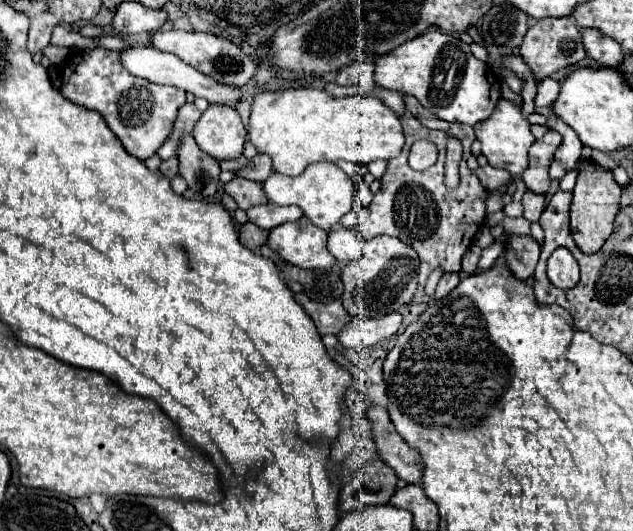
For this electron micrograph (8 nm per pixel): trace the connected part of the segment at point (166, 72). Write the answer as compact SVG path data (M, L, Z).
M131 47L131 49L123 49L119 51L119 61L123 61L123 65L127 67L127 71L131 75L149 79L153 83L163 83L163 85L175 85L187 93L193 93L195 97L203 97L209 103L223 103L223 105L235 105L241 99L241 91L237 87L229 87L229 85L221 85L215 83L213 79L209 79L207 75L199 73L197 69L193 69L191 65L183 63L179 57L171 55L171 53L163 53L157 51L153 47Z

